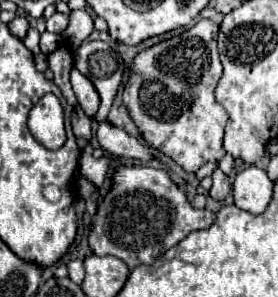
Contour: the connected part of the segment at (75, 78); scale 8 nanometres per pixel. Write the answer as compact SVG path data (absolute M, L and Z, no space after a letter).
M76 67L72 69L70 81L72 81L74 93L76 93L76 97L78 97L78 103L80 103L82 111L88 113L88 115L94 115L94 113L98 111L100 97L98 97L98 93L96 93L96 87L92 85L92 81L88 81L88 77L84 77Z

